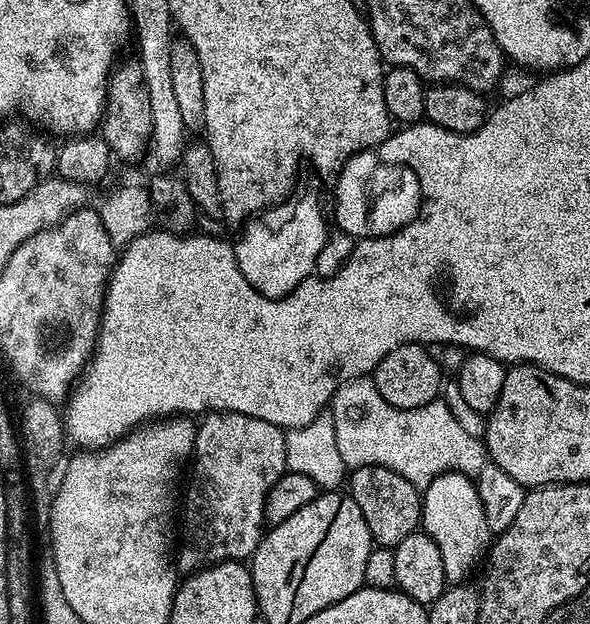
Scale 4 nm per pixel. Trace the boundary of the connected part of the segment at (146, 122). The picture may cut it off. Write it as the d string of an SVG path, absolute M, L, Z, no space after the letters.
M130 58L127 64L119 63L108 77L106 90L106 110L100 121L100 135L108 142L111 153L122 160L138 160L147 155L152 144L152 102L148 102L148 90L144 82L142 65Z

